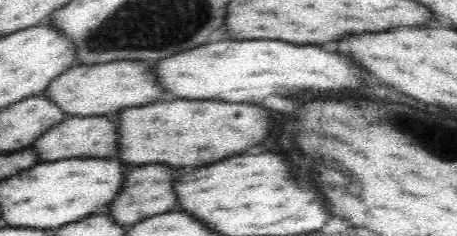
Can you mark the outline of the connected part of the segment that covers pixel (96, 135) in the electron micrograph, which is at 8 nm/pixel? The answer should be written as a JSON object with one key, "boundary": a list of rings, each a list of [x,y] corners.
{"boundary":[[[66,115],[63,122],[44,132],[32,146],[35,147],[40,162],[73,157],[119,156],[119,128],[117,122],[107,116]]]}

